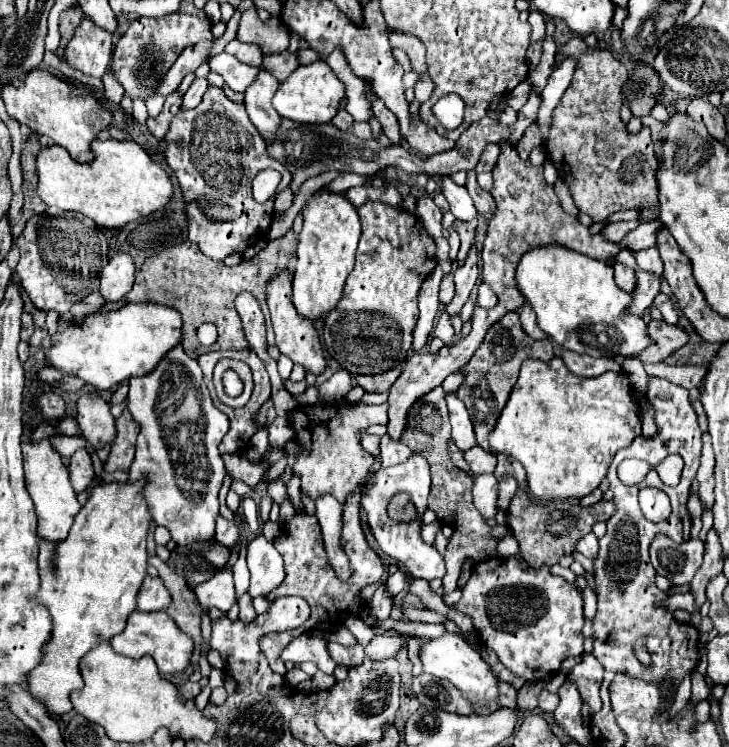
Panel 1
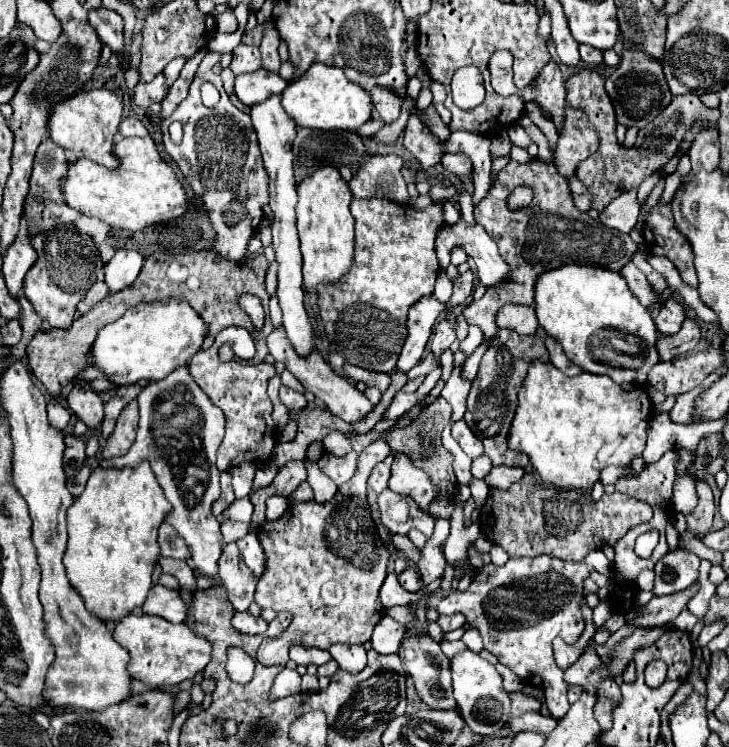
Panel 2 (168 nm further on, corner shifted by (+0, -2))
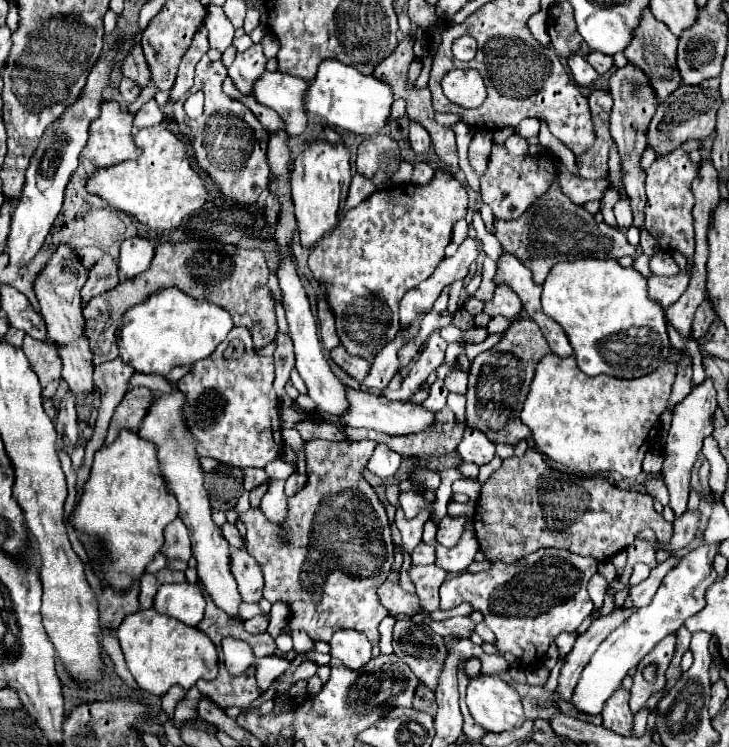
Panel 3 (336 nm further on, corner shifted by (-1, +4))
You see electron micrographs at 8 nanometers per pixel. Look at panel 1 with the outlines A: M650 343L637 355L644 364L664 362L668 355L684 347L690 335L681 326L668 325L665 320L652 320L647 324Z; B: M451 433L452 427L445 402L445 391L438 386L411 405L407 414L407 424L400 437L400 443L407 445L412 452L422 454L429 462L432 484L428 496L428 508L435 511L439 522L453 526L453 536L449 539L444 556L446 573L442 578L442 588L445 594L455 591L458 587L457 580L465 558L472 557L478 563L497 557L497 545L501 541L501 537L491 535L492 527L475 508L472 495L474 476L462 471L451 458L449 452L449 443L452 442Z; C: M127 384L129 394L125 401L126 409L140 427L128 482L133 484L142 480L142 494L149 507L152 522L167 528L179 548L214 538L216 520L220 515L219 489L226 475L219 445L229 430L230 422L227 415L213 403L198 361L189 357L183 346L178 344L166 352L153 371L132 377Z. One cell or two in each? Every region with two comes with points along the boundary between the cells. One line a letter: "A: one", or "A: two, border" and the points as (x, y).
A: one
B: one
C: one

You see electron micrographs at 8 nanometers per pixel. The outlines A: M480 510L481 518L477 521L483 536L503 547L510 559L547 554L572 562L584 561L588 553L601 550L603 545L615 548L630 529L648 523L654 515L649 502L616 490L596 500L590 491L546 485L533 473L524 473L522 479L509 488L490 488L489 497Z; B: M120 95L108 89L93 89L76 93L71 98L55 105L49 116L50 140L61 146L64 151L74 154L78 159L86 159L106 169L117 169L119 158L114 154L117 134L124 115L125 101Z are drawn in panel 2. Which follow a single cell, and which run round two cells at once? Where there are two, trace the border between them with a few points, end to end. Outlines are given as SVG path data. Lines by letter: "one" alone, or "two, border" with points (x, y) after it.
A: one
B: one

